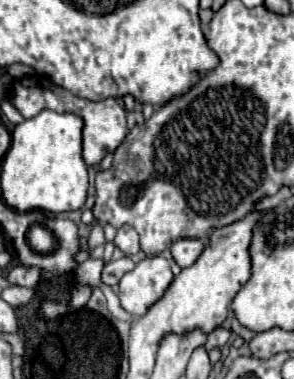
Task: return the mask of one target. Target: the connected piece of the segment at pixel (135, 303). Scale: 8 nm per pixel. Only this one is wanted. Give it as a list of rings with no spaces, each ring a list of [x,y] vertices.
[[[163,256],[141,260],[135,270],[127,272],[119,282],[121,306],[133,316],[143,316],[169,288],[173,272]]]

